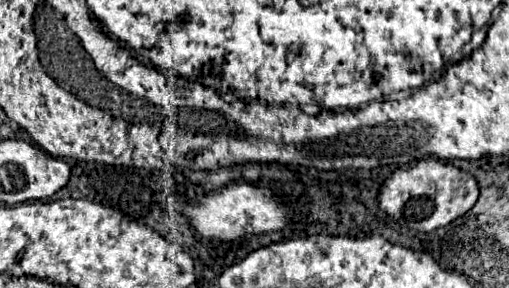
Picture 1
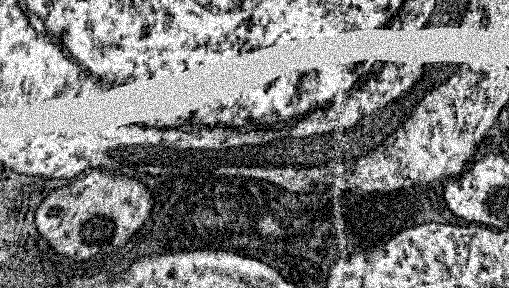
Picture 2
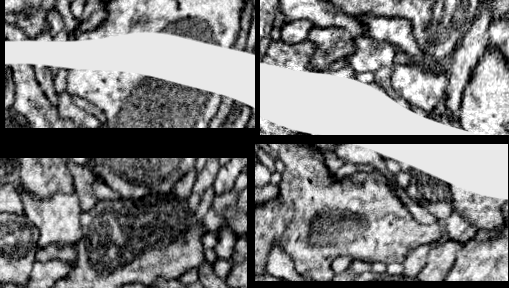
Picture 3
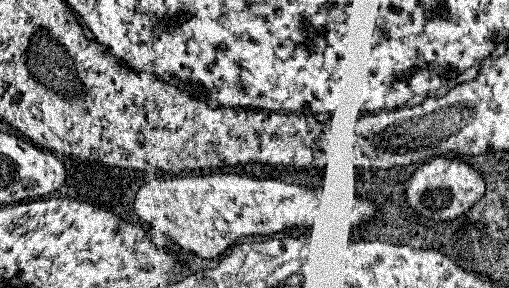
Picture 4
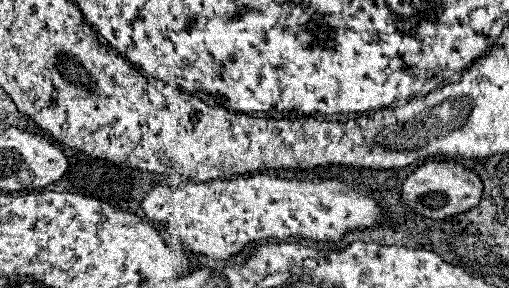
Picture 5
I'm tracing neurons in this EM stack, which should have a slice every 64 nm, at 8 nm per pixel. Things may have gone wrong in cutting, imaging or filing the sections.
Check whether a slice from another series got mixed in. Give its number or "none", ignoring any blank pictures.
3

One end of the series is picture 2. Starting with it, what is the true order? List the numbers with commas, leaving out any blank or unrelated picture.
2, 1, 4, 5

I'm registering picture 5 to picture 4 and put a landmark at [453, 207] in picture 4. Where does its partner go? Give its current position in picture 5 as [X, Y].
[445, 212]

